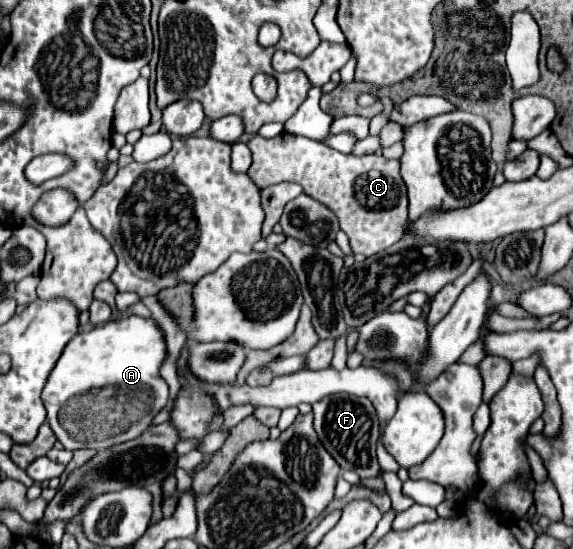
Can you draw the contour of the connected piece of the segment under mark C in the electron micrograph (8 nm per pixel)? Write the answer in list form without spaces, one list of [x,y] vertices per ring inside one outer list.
[[[280,133],[272,139],[256,135],[248,141],[248,147],[254,159],[250,165],[250,179],[254,179],[260,189],[284,181],[300,183],[306,195],[312,195],[336,213],[342,231],[350,237],[354,253],[370,257],[404,237],[408,197],[398,159],[386,159],[378,153],[360,157],[344,155],[324,143],[290,133]]]

